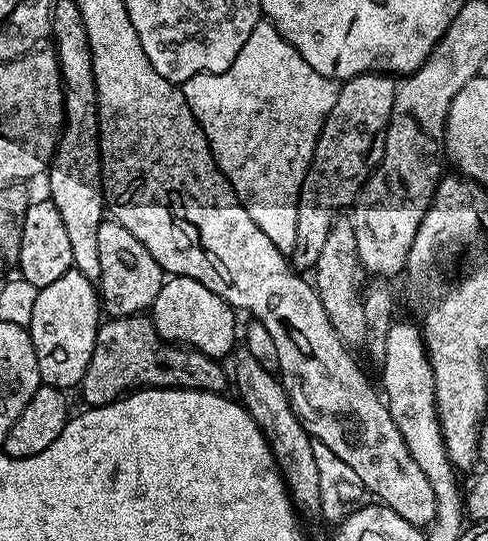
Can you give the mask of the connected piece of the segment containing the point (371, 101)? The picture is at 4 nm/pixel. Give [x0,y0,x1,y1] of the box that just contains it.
[292,72,396,269]

